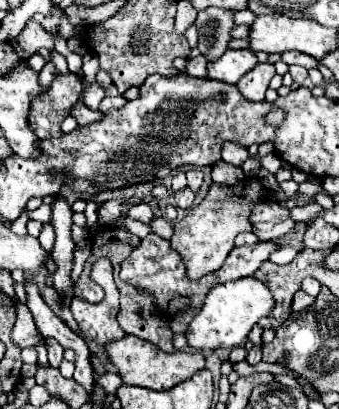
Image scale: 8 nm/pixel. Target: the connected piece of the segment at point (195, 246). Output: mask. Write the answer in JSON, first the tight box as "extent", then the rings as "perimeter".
{"extent":[170,176,266,280],"perimeter":[[[246,176],[234,186],[212,184],[202,204],[192,208],[186,218],[176,222],[170,246],[182,256],[188,280],[200,280],[202,276],[216,272],[224,264],[226,256],[234,248],[234,238],[240,232],[250,232],[250,208],[258,200],[264,200],[264,196],[266,190],[260,186],[260,180],[252,176]]]}

